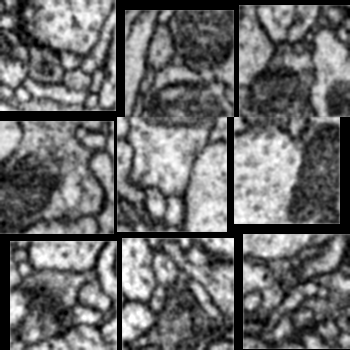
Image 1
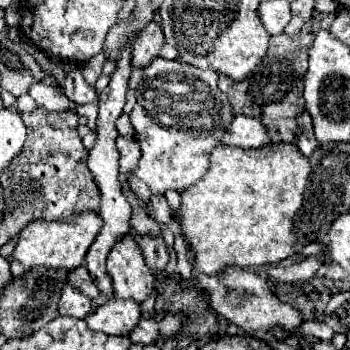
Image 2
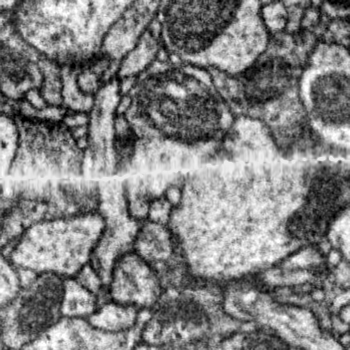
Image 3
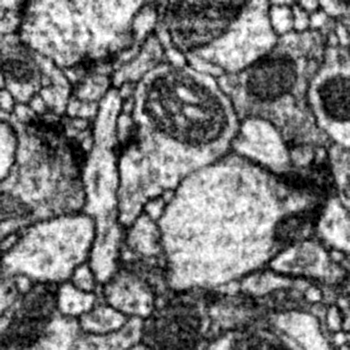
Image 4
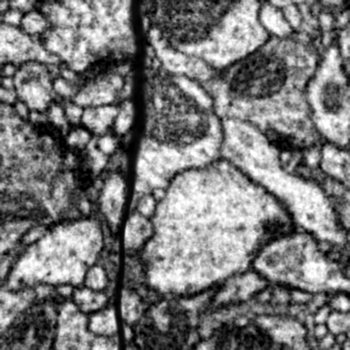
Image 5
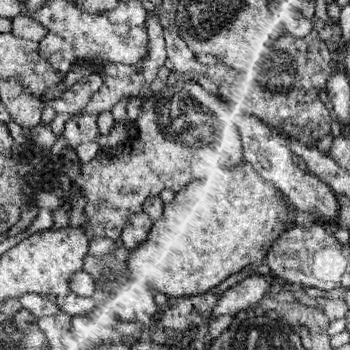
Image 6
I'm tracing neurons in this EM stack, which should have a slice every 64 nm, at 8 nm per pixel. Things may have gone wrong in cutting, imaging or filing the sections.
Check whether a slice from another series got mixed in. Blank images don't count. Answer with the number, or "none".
none

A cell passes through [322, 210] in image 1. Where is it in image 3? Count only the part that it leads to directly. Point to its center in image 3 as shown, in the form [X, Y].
[246, 214]

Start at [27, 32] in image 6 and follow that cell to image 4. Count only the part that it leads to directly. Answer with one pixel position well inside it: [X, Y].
[12, 22]

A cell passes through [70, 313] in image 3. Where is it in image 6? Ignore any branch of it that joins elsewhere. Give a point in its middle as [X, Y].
[73, 305]

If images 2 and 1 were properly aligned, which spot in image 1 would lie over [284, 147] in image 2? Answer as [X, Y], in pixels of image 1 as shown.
[273, 137]

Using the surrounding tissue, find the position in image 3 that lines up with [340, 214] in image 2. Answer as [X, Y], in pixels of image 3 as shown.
[345, 214]

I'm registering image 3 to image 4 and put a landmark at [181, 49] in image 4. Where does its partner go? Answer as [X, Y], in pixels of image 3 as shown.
[176, 49]

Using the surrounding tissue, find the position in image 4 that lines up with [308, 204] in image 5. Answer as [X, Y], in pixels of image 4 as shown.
[318, 204]

